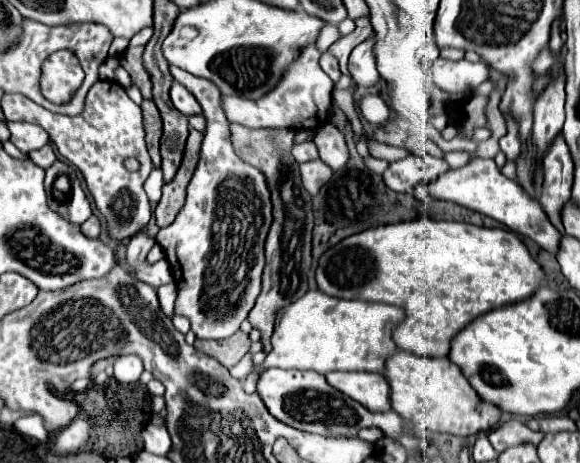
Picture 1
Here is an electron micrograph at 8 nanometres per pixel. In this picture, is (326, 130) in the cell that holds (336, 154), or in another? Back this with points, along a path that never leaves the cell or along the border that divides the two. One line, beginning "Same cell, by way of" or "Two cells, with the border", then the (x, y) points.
Same cell, by way of (335, 154)

